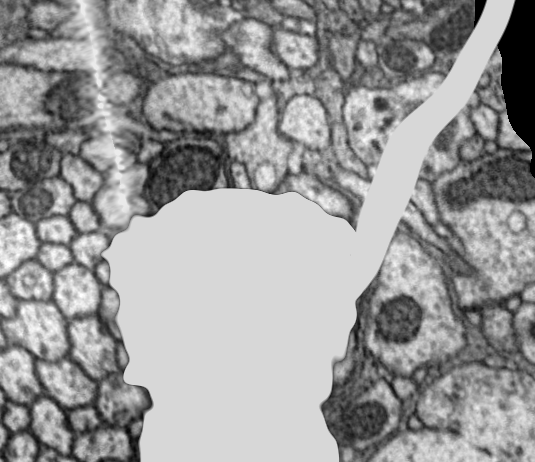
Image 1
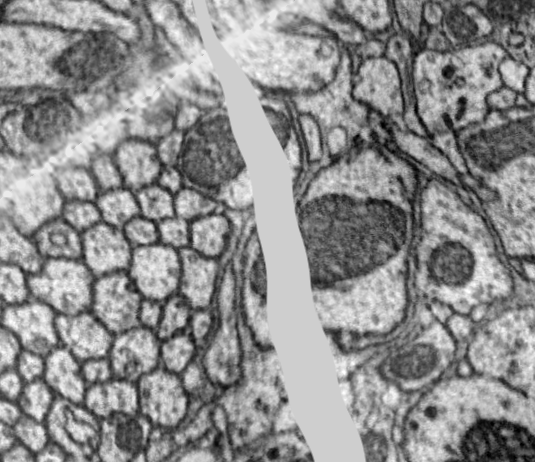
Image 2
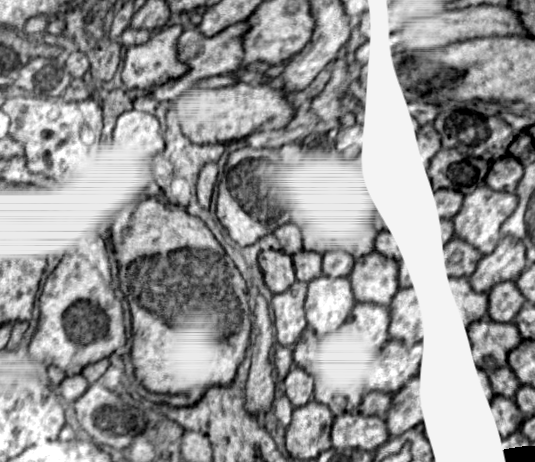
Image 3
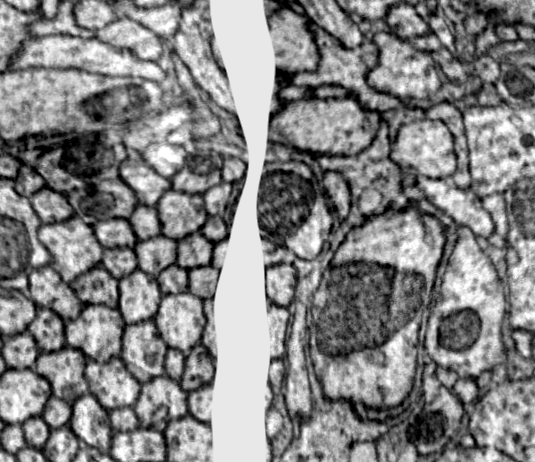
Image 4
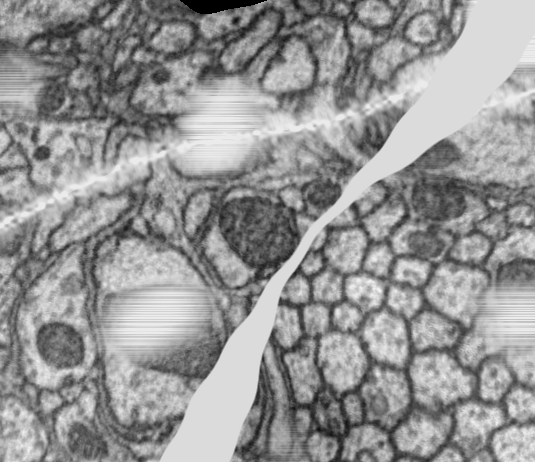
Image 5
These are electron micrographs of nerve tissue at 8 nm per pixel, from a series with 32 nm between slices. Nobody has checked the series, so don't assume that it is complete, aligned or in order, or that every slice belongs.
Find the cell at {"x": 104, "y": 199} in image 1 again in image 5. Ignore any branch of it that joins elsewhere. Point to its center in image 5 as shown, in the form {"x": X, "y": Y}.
{"x": 343, "y": 250}

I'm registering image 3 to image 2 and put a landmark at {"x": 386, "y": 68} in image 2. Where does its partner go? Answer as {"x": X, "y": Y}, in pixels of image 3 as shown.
{"x": 128, "y": 122}

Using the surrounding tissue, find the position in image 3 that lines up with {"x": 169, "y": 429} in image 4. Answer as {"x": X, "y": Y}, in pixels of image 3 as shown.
{"x": 329, "y": 414}

